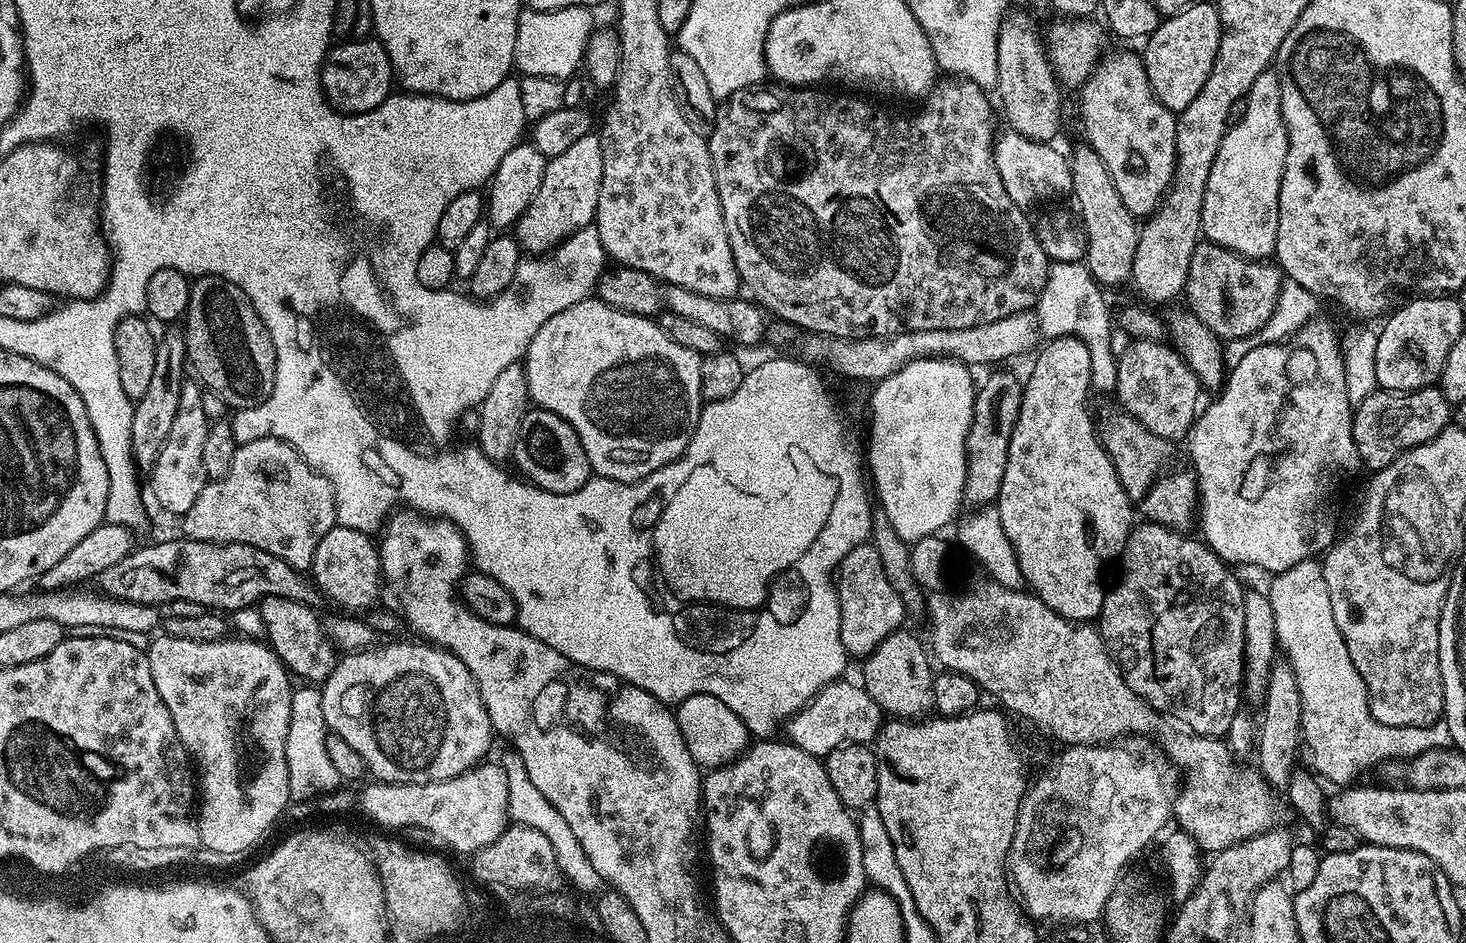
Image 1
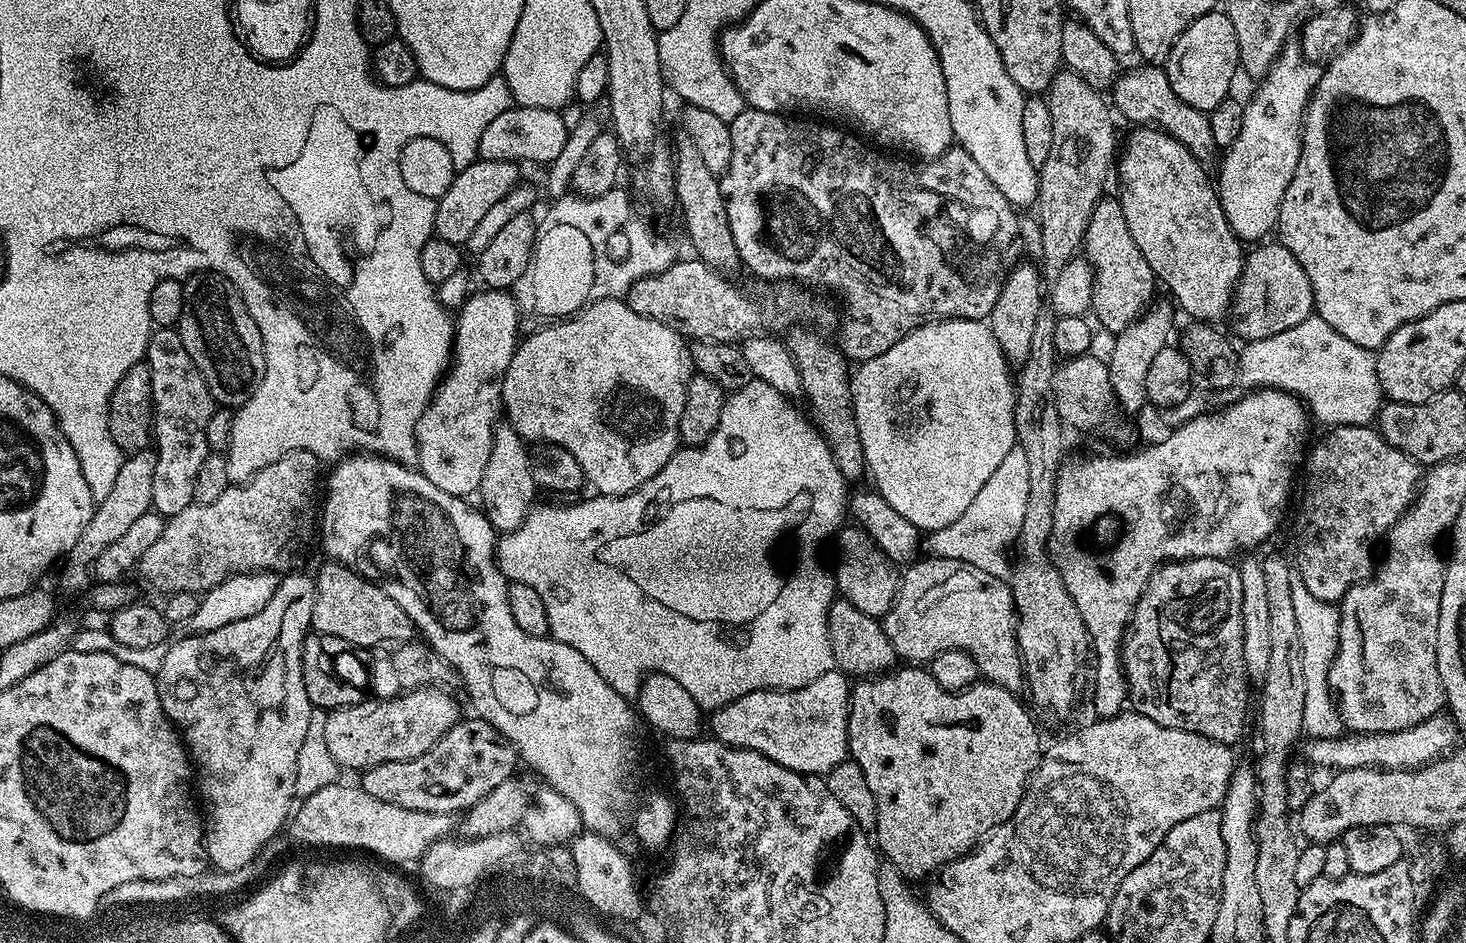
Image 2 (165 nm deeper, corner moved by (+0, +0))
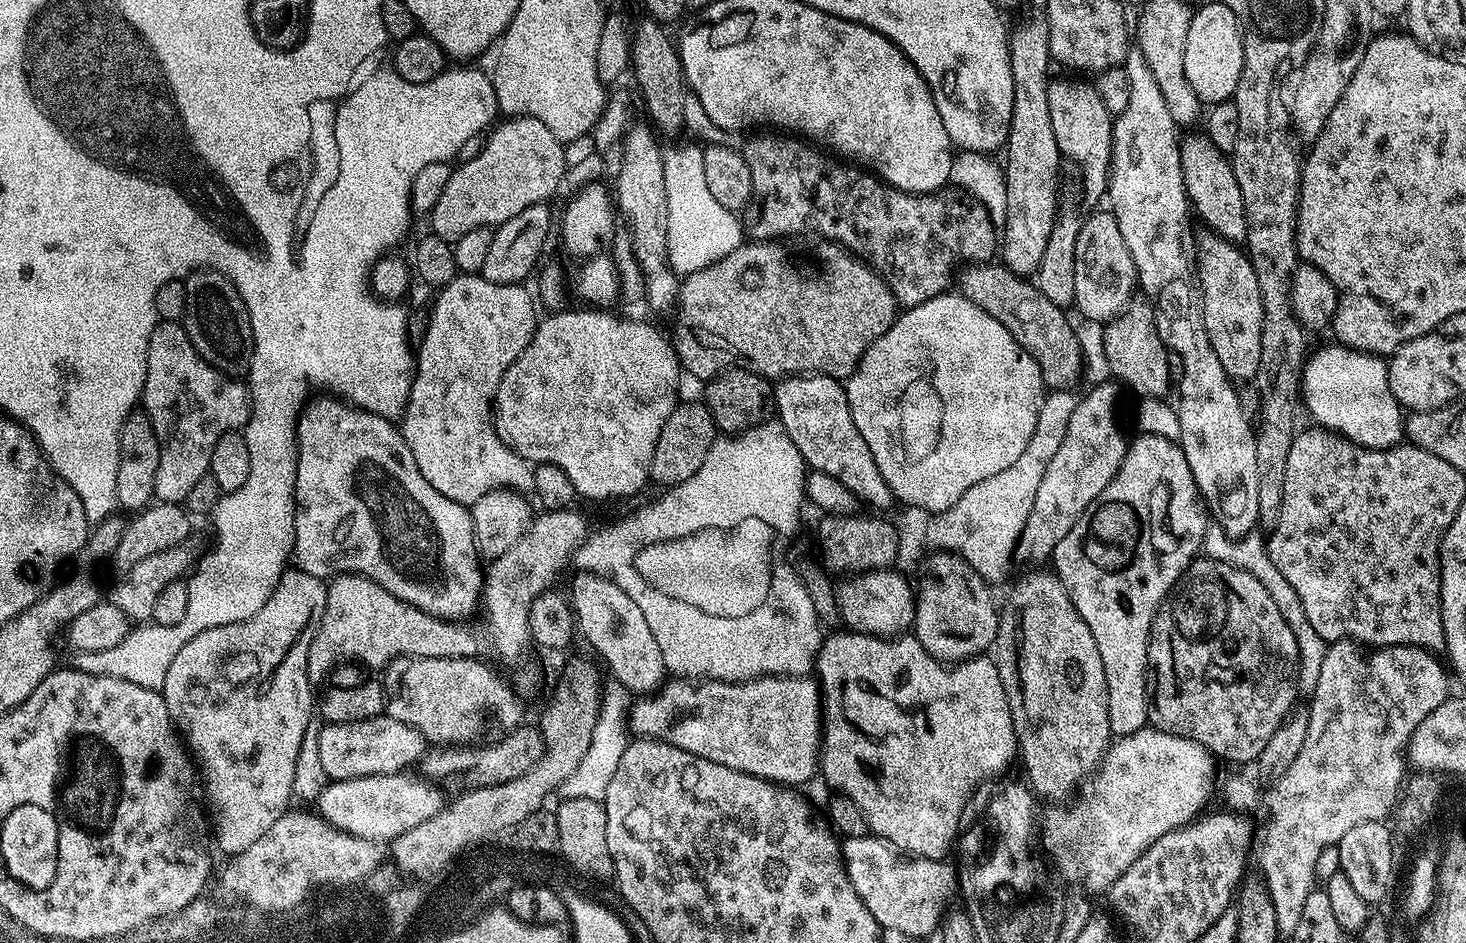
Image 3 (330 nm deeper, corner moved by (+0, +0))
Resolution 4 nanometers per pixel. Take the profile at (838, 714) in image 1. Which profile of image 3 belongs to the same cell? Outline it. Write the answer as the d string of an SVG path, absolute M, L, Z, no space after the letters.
M762 676L739 684L725 680L701 679L693 682L688 678L672 678L631 705L627 713L627 727L633 737L661 740L690 754L698 754L698 758L722 762L722 766L730 766L730 770L742 770L774 784L801 786L818 772L822 693L819 683L808 676Z

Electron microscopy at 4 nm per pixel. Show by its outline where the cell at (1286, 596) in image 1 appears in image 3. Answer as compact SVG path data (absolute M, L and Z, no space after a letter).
M1210 526L1204 535L1202 552L1209 560L1226 562L1230 566L1254 574L1254 578L1258 578L1258 582L1262 582L1262 586L1266 586L1266 594L1270 594L1270 598L1274 598L1278 610L1282 610L1282 618L1286 618L1290 630L1294 630L1294 638L1298 642L1300 651L1300 668L1296 671L1296 686L1301 693L1308 694L1318 686L1318 670L1322 670L1322 658L1326 658L1328 644L1322 638L1322 634L1318 634L1318 630L1314 630L1314 626L1310 626L1310 622L1306 618L1306 610L1302 610L1302 602L1298 602L1298 594L1294 594L1294 586L1290 586L1290 582L1286 582L1286 578L1282 578L1278 566L1274 566L1274 562L1270 558L1265 537L1263 535L1260 537L1259 534L1261 535L1259 531L1253 530L1246 536L1233 538L1223 528Z

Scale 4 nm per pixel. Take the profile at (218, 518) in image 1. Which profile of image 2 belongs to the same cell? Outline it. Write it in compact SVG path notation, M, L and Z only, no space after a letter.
M297 450L294 452L287 452L285 456L282 458L278 458L278 462L270 462L270 466L266 466L262 470L258 470L255 474L252 475L250 480L245 480L243 482L236 482L233 483L225 492L222 494L218 494L218 498L214 498L214 502L206 502L205 504L198 504L193 503L190 506L186 506L186 510L182 510L178 514L174 514L173 516L167 517L164 521L164 529L162 530L162 534L158 534L158 538L155 542L150 545L150 550L146 550L146 554L142 554L142 558L140 559L138 565L138 573L140 572L140 576L142 579L145 580L148 584L153 584L156 588L161 588L161 593L167 594L170 592L195 592L197 594L203 594L208 592L214 586L218 586L229 574L235 574L237 572L275 572L277 574L288 574L293 571L297 567L296 564L299 562L300 559L304 556L304 551L308 548L308 543L311 542L312 536L314 540L314 533L317 531L318 528L318 496L316 500L316 479L320 476L320 468L322 468L322 461L319 460L313 452L309 452L307 450Z

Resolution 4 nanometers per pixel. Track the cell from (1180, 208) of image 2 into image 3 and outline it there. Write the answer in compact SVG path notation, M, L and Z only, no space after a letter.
M1204 230L1201 233L1198 236L1198 291L1210 346L1214 346L1222 370L1226 370L1233 382L1255 381L1258 362L1262 358L1262 294L1258 290L1258 274L1254 274L1251 259L1241 249L1240 253L1233 241L1223 240L1215 232Z

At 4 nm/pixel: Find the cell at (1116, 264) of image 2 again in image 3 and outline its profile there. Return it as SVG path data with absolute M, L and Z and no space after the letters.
M1136 298L1132 303L1111 320L1103 325L1104 360L1108 368L1117 376L1125 389L1137 392L1140 398L1164 398L1168 392L1170 377L1168 374L1168 349L1164 347L1158 334L1158 326L1154 322L1154 310L1147 299Z

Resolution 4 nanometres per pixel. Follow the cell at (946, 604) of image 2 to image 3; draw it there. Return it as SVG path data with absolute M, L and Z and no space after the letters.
M877 568L875 572L849 575L835 585L838 620L845 629L864 632L868 636L895 638L907 633L916 613L914 588L902 573L892 568Z

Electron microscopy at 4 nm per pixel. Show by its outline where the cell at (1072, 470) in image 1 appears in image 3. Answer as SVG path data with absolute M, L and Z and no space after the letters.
M1140 434L1137 437L1136 441L1134 439L1131 441L1128 451L1124 453L1122 466L1118 470L1118 474L1110 482L1110 486L1106 486L1106 490L1102 490L1102 494L1098 494L1098 498L1094 498L1094 502L1090 502L1090 506L1086 506L1082 518L1078 518L1078 522L1074 522L1074 530L1070 530L1070 534L1066 534L1066 538L1062 538L1062 542L1058 542L1058 546L1052 551L1050 557L1051 563L1056 563L1054 575L1060 580L1062 587L1067 590L1074 606L1077 607L1078 614L1082 616L1082 621L1086 622L1090 628L1095 645L1098 646L1098 651L1102 656L1102 665L1106 674L1106 690L1109 692L1109 726L1113 737L1134 734L1149 723L1150 680L1146 673L1148 672L1148 639L1150 638L1152 623L1157 610L1160 608L1160 603L1172 591L1173 586L1175 586L1181 574L1186 571L1189 564L1197 559L1204 543L1206 530L1210 527L1209 513L1206 511L1206 505L1196 488L1194 478L1190 474L1190 466L1186 462L1179 443L1161 436Z

